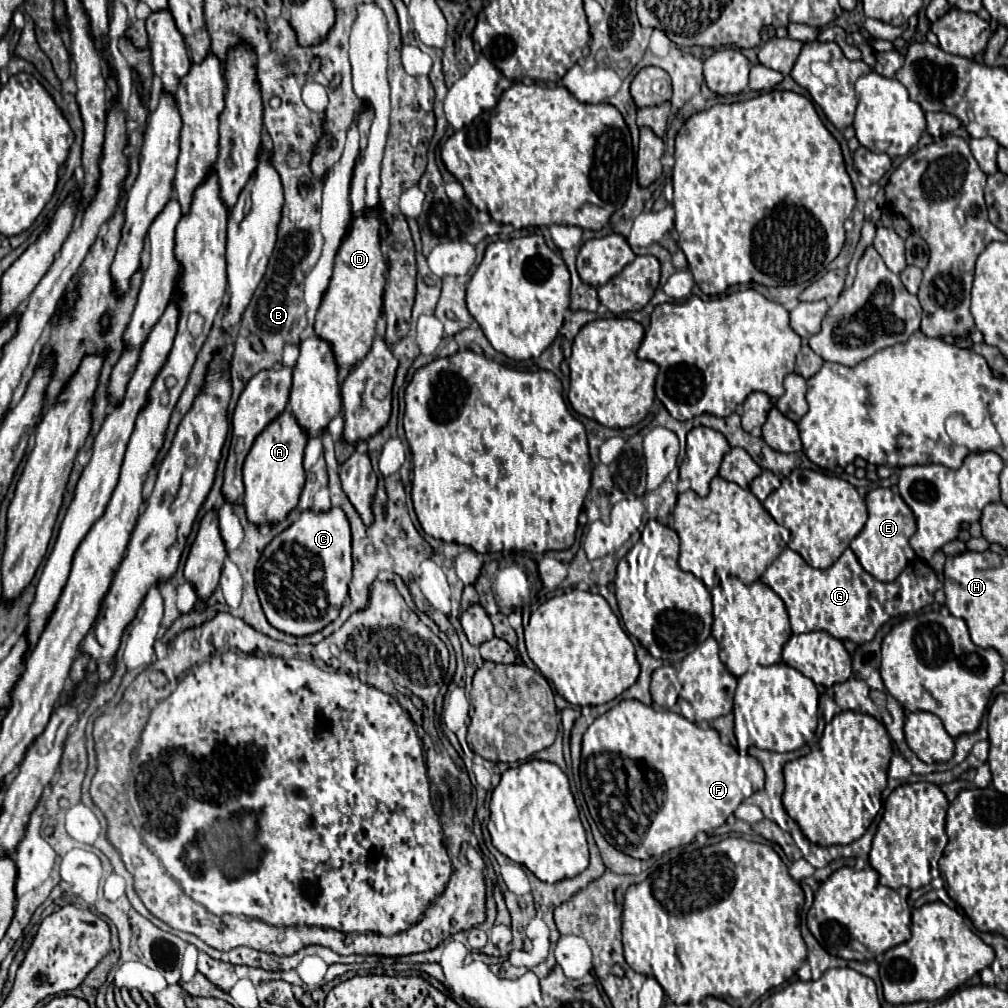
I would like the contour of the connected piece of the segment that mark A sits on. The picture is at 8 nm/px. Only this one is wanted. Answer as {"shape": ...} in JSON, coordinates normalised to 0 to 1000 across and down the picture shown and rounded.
{"shape":[[[284,406],[278,410],[252,438],[244,457],[242,457],[242,503],[250,519],[258,521],[262,517],[274,519],[280,517],[294,501],[302,483],[302,428],[294,424],[294,416]]]}

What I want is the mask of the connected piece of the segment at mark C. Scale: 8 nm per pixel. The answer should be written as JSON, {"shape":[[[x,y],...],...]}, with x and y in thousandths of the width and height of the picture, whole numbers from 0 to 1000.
{"shape":[[[337,503],[319,509],[304,505],[260,547],[254,564],[254,582],[268,620],[300,632],[317,626],[335,612],[341,592],[345,590],[347,572],[347,519],[341,507],[337,507]]]}

